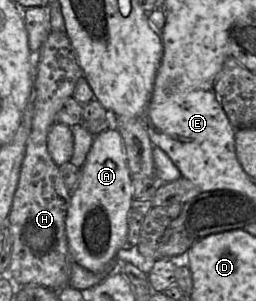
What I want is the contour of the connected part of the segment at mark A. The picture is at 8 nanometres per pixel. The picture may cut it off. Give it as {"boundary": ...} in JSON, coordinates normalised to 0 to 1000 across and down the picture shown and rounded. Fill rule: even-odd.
{"boundary":[[[422,425],[367,455],[363,478],[316,558],[316,598],[273,661],[254,767],[281,867],[355,904],[391,904],[480,827],[500,771],[500,711],[520,668],[516,575],[496,551],[480,465],[453,429]]]}

